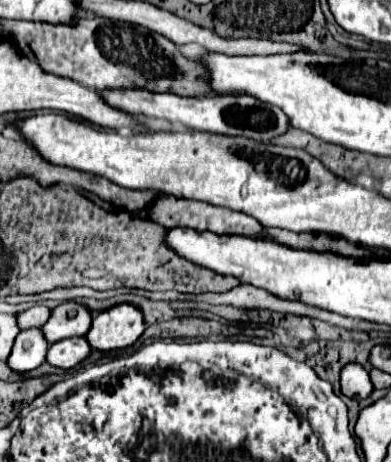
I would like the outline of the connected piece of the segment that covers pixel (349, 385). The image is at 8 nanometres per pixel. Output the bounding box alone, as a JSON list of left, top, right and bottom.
[340,363,372,399]

